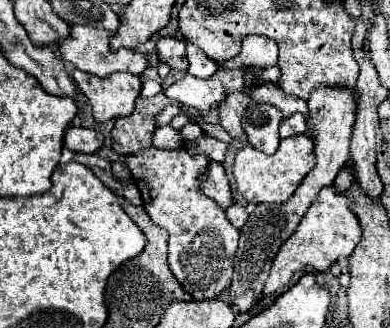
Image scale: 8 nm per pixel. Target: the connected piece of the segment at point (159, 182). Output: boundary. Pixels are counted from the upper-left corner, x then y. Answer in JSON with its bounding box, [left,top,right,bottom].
[99,147,239,301]

